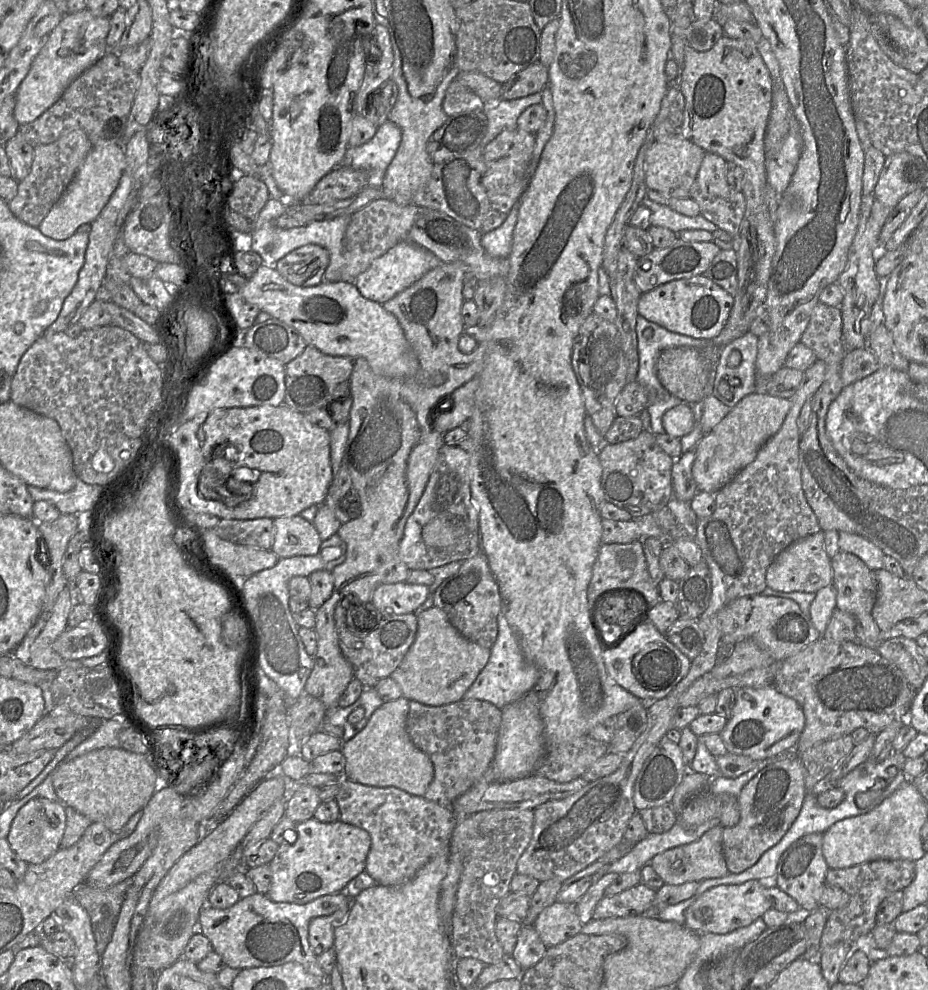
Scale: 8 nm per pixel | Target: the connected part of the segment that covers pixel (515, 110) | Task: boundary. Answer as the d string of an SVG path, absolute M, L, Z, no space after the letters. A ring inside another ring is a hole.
M534 93L519 99L499 100L496 103L487 104L487 131L480 143L480 147L484 148L503 130L516 129L517 120L521 113L529 106L541 102L541 93Z

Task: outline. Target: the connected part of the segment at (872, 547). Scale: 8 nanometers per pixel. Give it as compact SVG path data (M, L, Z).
M847 532L838 533L838 545L841 552L856 555L873 571L884 568L885 554L879 547L862 536Z

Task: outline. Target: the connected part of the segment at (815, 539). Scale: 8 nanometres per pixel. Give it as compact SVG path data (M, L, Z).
M822 530L790 544L775 558L766 572L767 586L782 592L816 593L831 585L832 582L831 558L824 549L824 532Z

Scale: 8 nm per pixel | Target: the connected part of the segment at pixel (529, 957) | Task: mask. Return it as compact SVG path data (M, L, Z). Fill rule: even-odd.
M522 924L512 953L522 970L527 970L537 964L545 955L546 950L547 947L541 941L534 925Z

